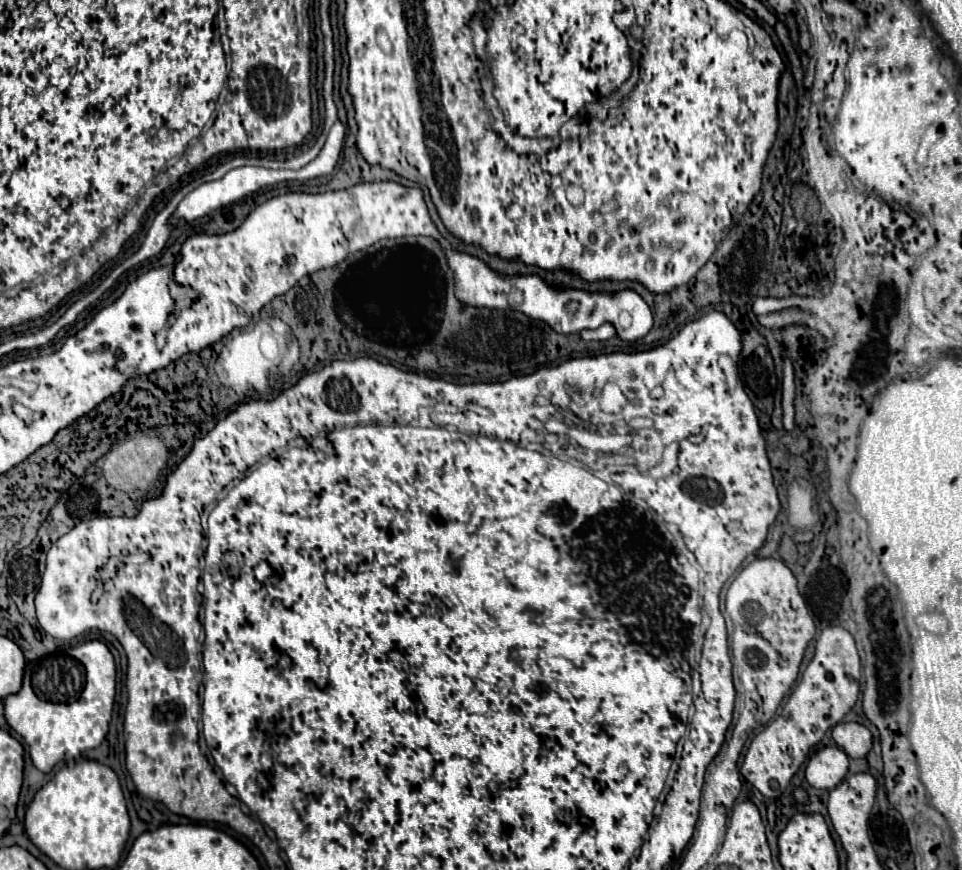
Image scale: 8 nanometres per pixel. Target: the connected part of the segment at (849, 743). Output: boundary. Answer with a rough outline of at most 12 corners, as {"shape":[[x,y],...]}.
{"shape":[[859,723],[833,727],[833,741],[849,757],[861,759],[873,735]]}

